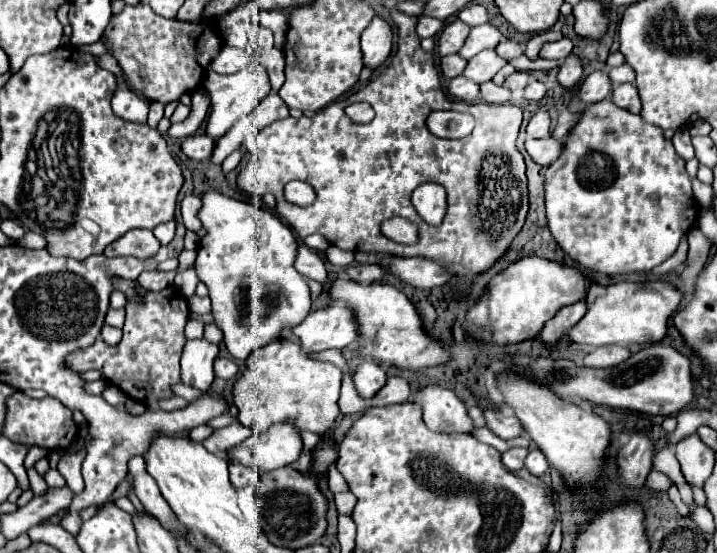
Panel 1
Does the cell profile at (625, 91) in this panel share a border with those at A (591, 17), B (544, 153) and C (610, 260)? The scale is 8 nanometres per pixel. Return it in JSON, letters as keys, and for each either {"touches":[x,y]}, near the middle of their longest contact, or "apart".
{"A":"apart","B":"apart","C":{"touches":[622,107]}}

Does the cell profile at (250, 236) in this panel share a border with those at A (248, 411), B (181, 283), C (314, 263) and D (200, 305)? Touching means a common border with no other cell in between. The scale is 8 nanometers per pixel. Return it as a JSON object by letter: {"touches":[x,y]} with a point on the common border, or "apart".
{"A":{"touches":[261,346]},"B":{"touches":[196,273]},"C":{"touches":[295,264]},"D":{"touches":[210,302]}}

